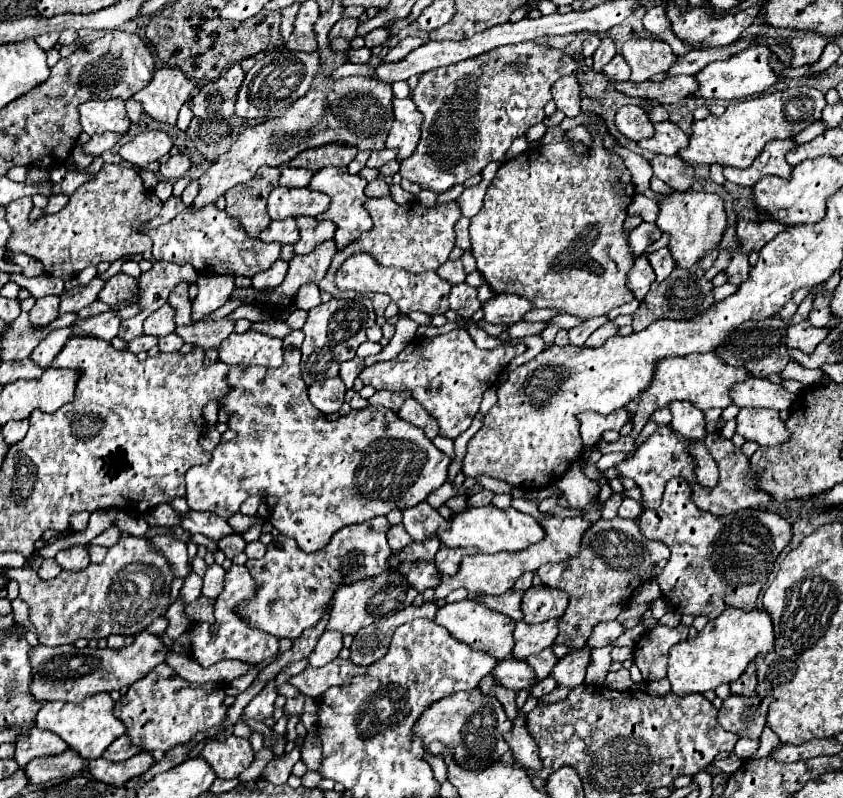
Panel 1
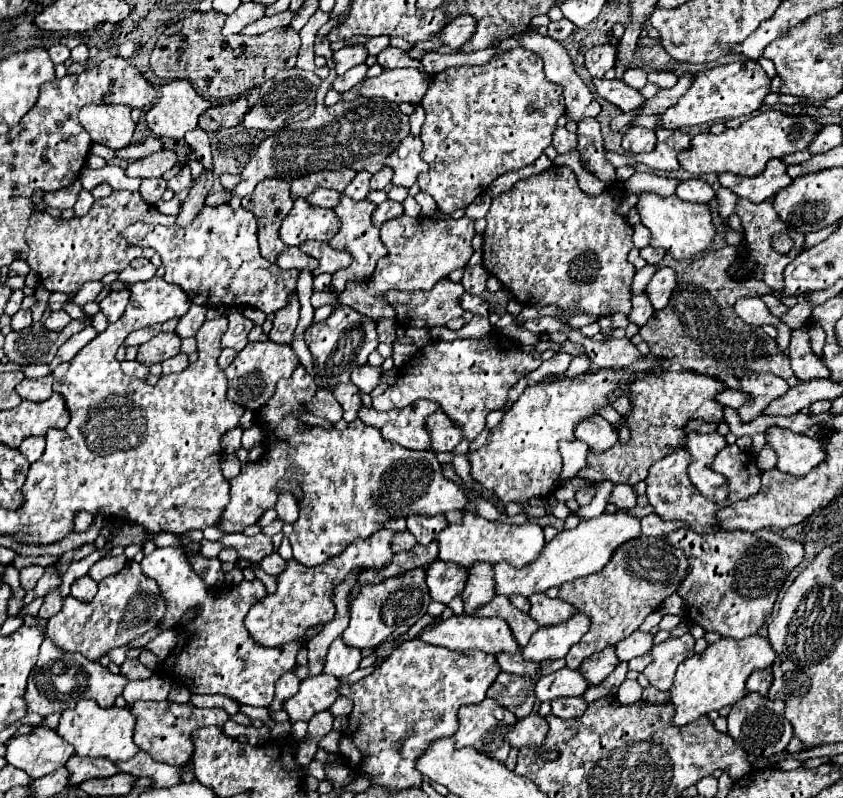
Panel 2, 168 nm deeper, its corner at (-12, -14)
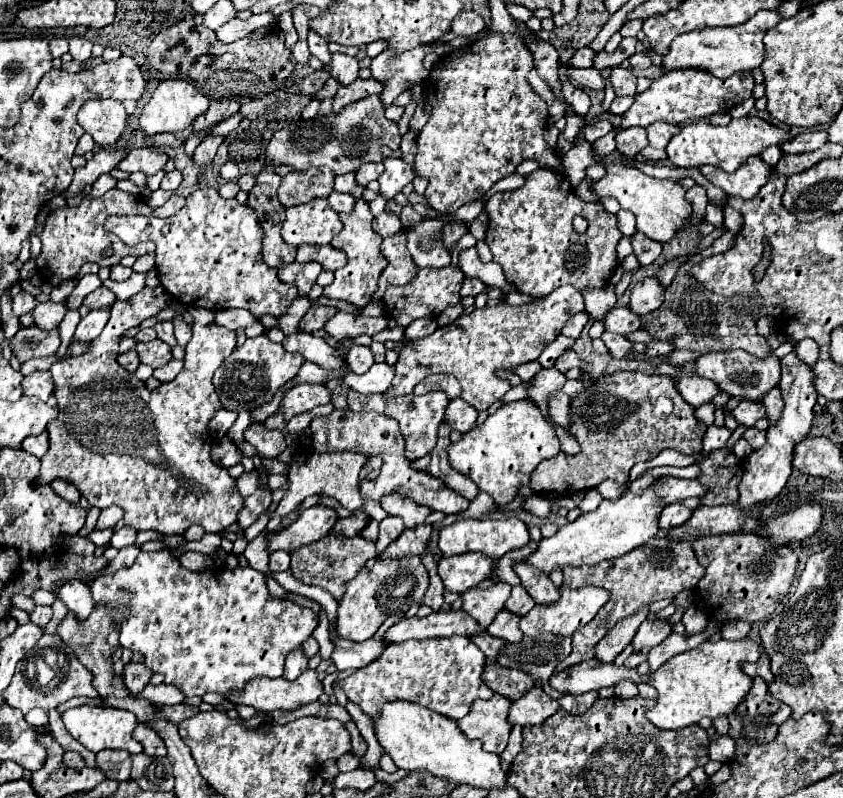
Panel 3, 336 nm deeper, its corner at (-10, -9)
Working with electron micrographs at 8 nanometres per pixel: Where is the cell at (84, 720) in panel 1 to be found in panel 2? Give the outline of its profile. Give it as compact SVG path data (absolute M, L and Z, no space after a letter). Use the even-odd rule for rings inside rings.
M77 700L73 710L65 710L61 714L61 722L57 726L57 734L75 748L77 756L101 756L113 762L129 760L139 752L137 744L133 742L133 730L135 716L127 708L113 706L103 710L93 700Z

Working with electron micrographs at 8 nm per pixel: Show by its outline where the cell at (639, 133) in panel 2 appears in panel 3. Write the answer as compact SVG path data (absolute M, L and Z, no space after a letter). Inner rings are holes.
M629 127L629 129L621 129L615 135L617 141L617 149L625 155L625 157L635 157L641 149L647 147L647 131L645 127Z

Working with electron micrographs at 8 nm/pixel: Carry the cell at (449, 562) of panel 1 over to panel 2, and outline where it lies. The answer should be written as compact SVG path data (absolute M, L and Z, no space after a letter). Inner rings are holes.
M473 564L469 568L469 580L461 594L463 608L467 616L473 616L481 606L489 604L495 596L495 580L493 580L493 566L489 564Z

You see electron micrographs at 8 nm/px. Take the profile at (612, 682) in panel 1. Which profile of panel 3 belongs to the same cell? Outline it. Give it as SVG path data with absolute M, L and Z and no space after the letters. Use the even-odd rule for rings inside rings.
M629 679L619 681L619 683L615 685L615 695L617 695L617 697L625 697L625 699L637 697L637 695L639 695L639 693L637 693L637 683L633 683L633 681L629 681Z

